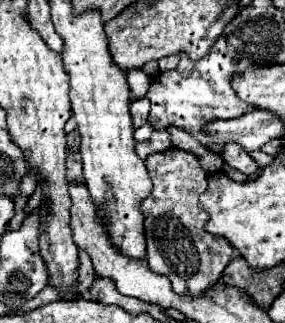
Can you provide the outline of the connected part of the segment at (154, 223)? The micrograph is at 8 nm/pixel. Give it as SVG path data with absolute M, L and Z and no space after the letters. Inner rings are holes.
M177 148L147 156L145 166L153 182L151 196L141 204L141 212L145 214L149 268L165 274L175 292L199 296L219 280L221 272L235 256L235 248L231 248L229 240L211 236L205 230L209 216L199 208L199 196L207 188L207 172L199 166L193 154Z

